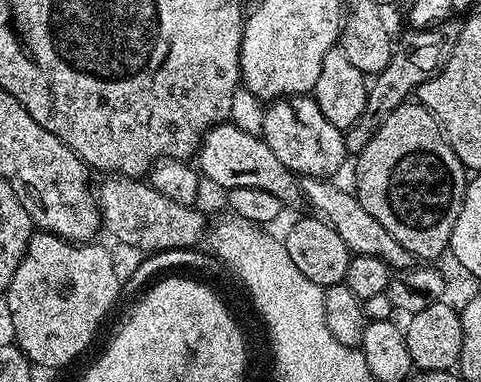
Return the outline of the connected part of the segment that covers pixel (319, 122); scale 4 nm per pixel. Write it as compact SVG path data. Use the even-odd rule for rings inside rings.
M309 95L282 97L270 104L263 119L263 139L275 151L294 175L301 177L332 178L347 158L342 130L335 128L319 111L316 101Z

